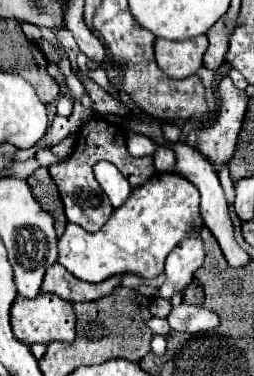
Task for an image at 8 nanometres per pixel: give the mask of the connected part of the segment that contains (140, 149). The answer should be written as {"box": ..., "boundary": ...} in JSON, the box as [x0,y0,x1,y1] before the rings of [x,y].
{"box":[127,130,155,156],"boundary":[[[129,130],[127,132],[127,148],[129,148],[131,156],[145,156],[145,154],[155,152],[155,142],[145,138],[143,134],[137,134],[137,132]]]}

